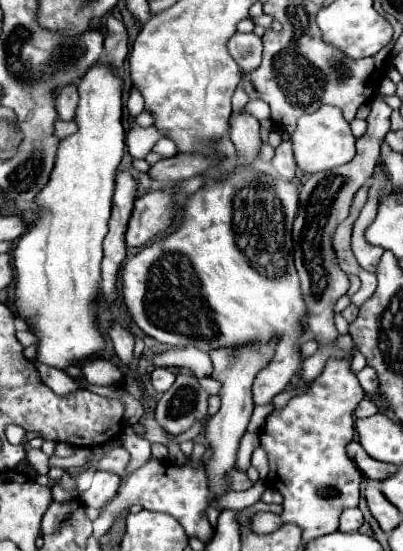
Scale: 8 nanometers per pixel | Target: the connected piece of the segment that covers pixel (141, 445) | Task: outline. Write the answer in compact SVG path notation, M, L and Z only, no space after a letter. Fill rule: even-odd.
M126 425L124 428L121 440L122 445L130 453L131 461L127 466L127 473L131 473L131 471L145 464L151 457L151 443L139 437L131 425Z

